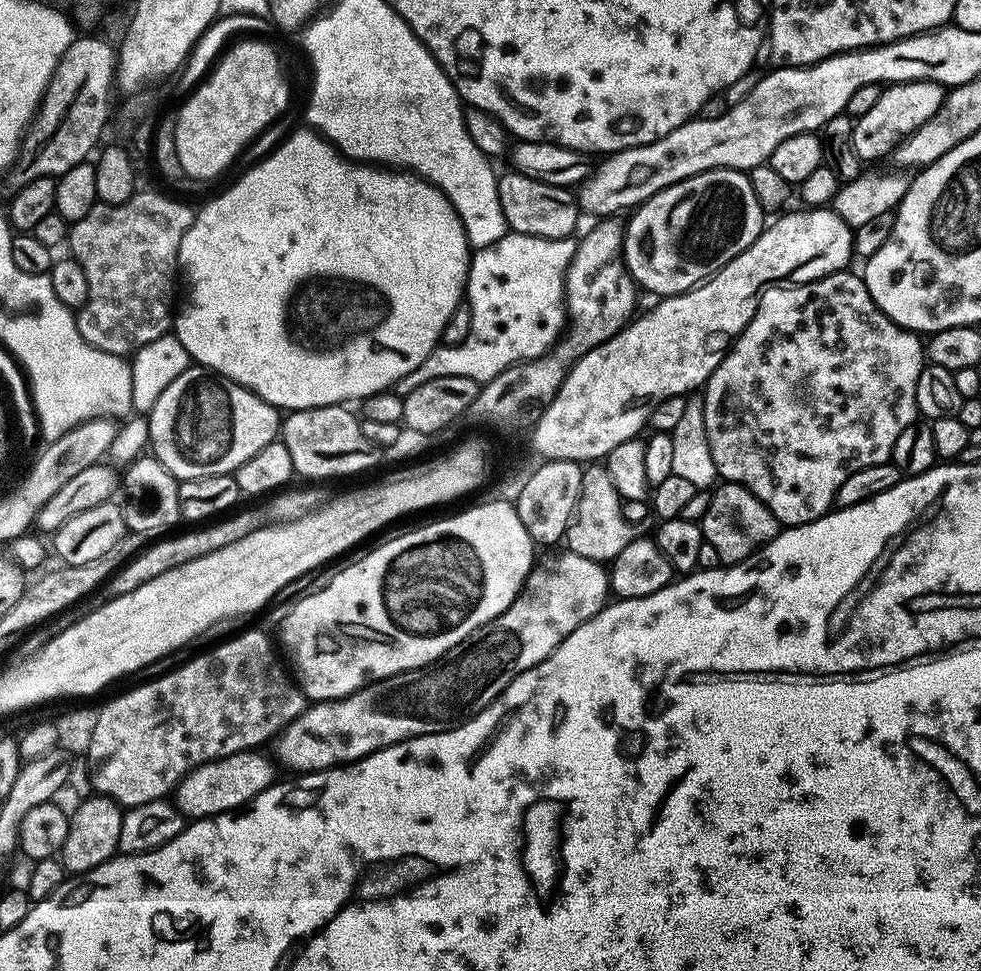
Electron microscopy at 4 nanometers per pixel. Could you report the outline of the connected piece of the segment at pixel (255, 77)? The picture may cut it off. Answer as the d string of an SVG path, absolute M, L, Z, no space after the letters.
M240 38L235 41L217 59L214 67L209 71L207 77L200 81L195 88L192 89L190 95L187 97L188 100L181 108L178 108L176 112L176 145L178 146L178 162L182 162L182 170L184 176L190 178L193 176L196 180L212 180L215 176L220 176L232 163L235 162L236 158L244 152L250 143L265 129L270 127L277 120L281 119L285 115L283 113L288 108L288 80L284 77L284 68L280 65L280 56L275 52L274 49L260 38Z

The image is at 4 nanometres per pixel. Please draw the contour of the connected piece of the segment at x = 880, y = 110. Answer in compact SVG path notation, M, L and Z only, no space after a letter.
M911 80L905 84L890 84L881 91L878 102L874 102L867 114L855 117L854 120L854 150L862 162L880 160L883 156L891 157L908 136L917 130L942 106L946 95L943 84L935 84L929 80Z

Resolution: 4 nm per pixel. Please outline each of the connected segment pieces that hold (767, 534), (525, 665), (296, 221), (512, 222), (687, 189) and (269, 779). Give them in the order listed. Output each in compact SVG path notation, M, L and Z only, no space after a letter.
M720 482L711 489L711 494L710 506L706 506L706 514L698 523L704 534L704 542L718 550L721 565L739 564L782 531L780 521L743 484Z
M569 550L556 552L553 556L544 556L535 561L532 566L532 572L526 578L526 582L522 586L520 593L514 598L514 602L510 602L510 606L502 614L498 614L498 618L494 618L490 622L486 622L482 626L478 626L478 630L474 630L466 638L462 638L462 642L458 642L458 646L454 646L450 650L446 650L446 654L435 664L426 664L424 668L415 668L414 670L406 670L394 674L390 678L382 678L381 680L373 680L366 686L362 686L358 690L354 690L349 696L343 696L337 700L322 700L312 702L305 707L304 713L298 718L294 718L294 722L290 722L284 727L283 732L275 737L276 744L275 759L285 764L288 768L293 768L293 773L303 774L306 772L321 772L323 768L335 768L342 764L350 764L353 760L360 760L363 756L368 756L371 752L377 752L383 748L388 748L391 744L397 744L403 740L413 740L415 736L425 736L426 734L438 734L439 732L449 732L452 728L457 728L460 724L465 724L471 716L479 714L483 708L490 706L490 702L494 702L494 698L498 698L498 694L502 694L502 690L506 690L506 686L510 686L510 682L514 678L518 678L518 674L522 674L526 670L530 670L534 666L538 666L538 662L545 660L549 654L558 647L560 643L568 637L574 630L578 630L578 626L582 626L582 622L586 622L590 618L594 618L594 614L606 607L610 600L610 572L607 567L599 560L591 560Z
M303 126L295 132L289 131L283 140L263 159L257 160L251 166L245 167L245 172L229 186L225 192L220 192L201 212L197 211L192 218L190 230L186 230L186 234L182 238L182 246L180 247L180 263L179 271L188 279L188 301L184 305L179 305L178 311L174 316L174 333L182 342L182 346L189 352L191 359L195 361L199 367L209 368L211 372L217 372L220 376L230 378L235 384L241 384L243 388L249 388L254 394L258 394L266 401L267 404L273 404L277 410L295 410L298 408L321 408L322 406L330 406L331 404L347 405L347 400L356 400L355 402L363 402L370 394L378 394L395 389L396 383L402 378L406 378L406 374L410 374L414 370L418 370L418 366L422 366L422 362L426 362L428 355L433 352L441 343L444 331L446 330L446 322L450 322L450 318L454 314L454 310L460 307L466 296L468 286L468 267L472 265L472 252L466 236L466 230L454 206L448 201L446 194L442 189L436 188L435 185L425 180L423 176L413 174L408 170L389 170L384 166L373 166L367 162L357 162L349 160L347 156L341 154L338 149L333 146L319 132L311 127Z
M508 170L505 176L503 173L499 177L496 200L502 202L502 214L506 214L509 229L527 236L567 240L582 219L577 197L569 189L538 182L538 178L526 178L526 174L515 170Z
M715 168L714 170L706 170L702 174L694 174L694 178L686 178L682 182L674 182L670 186L666 186L666 190L662 190L644 201L628 218L629 220L626 220L624 230L624 267L628 275L636 281L643 291L645 288L646 291L653 292L653 297L656 298L676 296L680 292L688 292L691 288L695 288L701 280L707 280L709 276L712 276L722 266L726 266L726 262L730 262L735 256L742 254L742 250L746 250L751 246L766 227L766 213L763 206L758 202L757 195L754 194L754 186L750 186L748 172L738 168Z
M260 750L235 752L226 758L218 758L191 768L174 789L176 809L185 818L203 820L205 816L234 812L251 804L255 796L262 794L262 790L266 790L274 782L273 761L268 761L262 753Z

